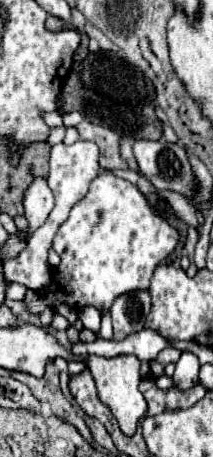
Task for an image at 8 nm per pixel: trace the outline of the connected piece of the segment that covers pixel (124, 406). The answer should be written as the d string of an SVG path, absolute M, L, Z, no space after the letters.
M116 355L116 357L110 357L110 359L106 359L106 357L86 359L86 363L88 363L88 367L92 371L92 377L96 381L100 401L110 407L110 411L114 413L122 433L132 437L136 433L136 427L138 427L140 419L146 417L146 411L148 411L146 399L138 389L140 381L142 381L142 377L140 377L140 359L134 357L134 355Z

